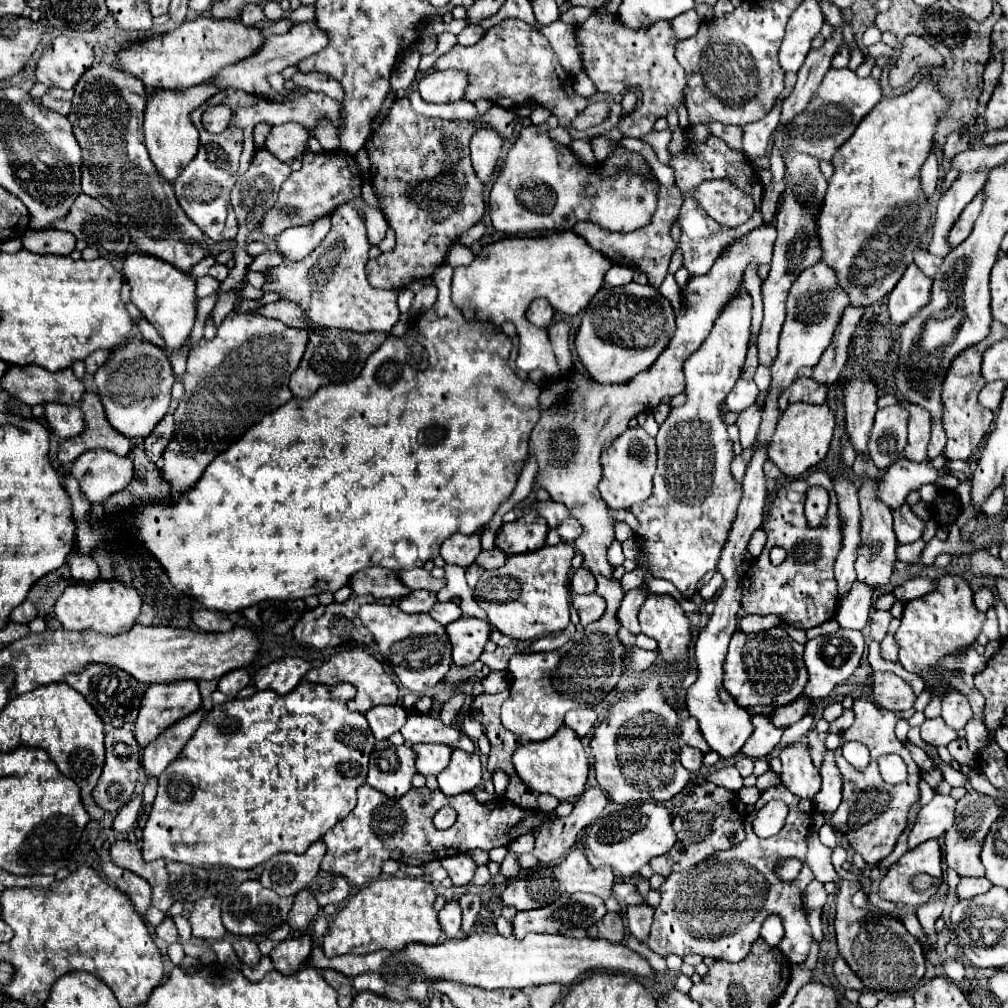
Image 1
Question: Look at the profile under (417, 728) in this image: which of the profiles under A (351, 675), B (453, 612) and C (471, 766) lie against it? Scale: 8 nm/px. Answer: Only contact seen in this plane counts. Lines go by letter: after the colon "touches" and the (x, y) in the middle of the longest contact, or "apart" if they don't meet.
A: apart
B: apart
C: touches (466, 750)

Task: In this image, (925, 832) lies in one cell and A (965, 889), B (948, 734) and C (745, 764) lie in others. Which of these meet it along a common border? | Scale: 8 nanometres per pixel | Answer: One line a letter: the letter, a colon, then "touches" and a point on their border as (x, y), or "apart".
A: apart
B: apart
C: apart

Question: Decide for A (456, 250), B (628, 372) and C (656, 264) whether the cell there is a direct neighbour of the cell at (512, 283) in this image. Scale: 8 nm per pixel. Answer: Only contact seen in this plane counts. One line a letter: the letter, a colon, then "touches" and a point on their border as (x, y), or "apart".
A: touches (465, 265)
B: touches (593, 296)
C: touches (592, 246)

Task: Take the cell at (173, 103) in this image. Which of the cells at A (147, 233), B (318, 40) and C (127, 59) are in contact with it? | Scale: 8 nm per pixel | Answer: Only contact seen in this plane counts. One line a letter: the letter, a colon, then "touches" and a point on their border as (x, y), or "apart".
A: touches (147, 149)
B: touches (217, 84)
C: touches (180, 89)

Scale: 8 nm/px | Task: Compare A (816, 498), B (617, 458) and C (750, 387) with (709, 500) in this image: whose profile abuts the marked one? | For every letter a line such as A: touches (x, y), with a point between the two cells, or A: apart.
A: apart
B: touches (652, 476)
C: touches (729, 392)

